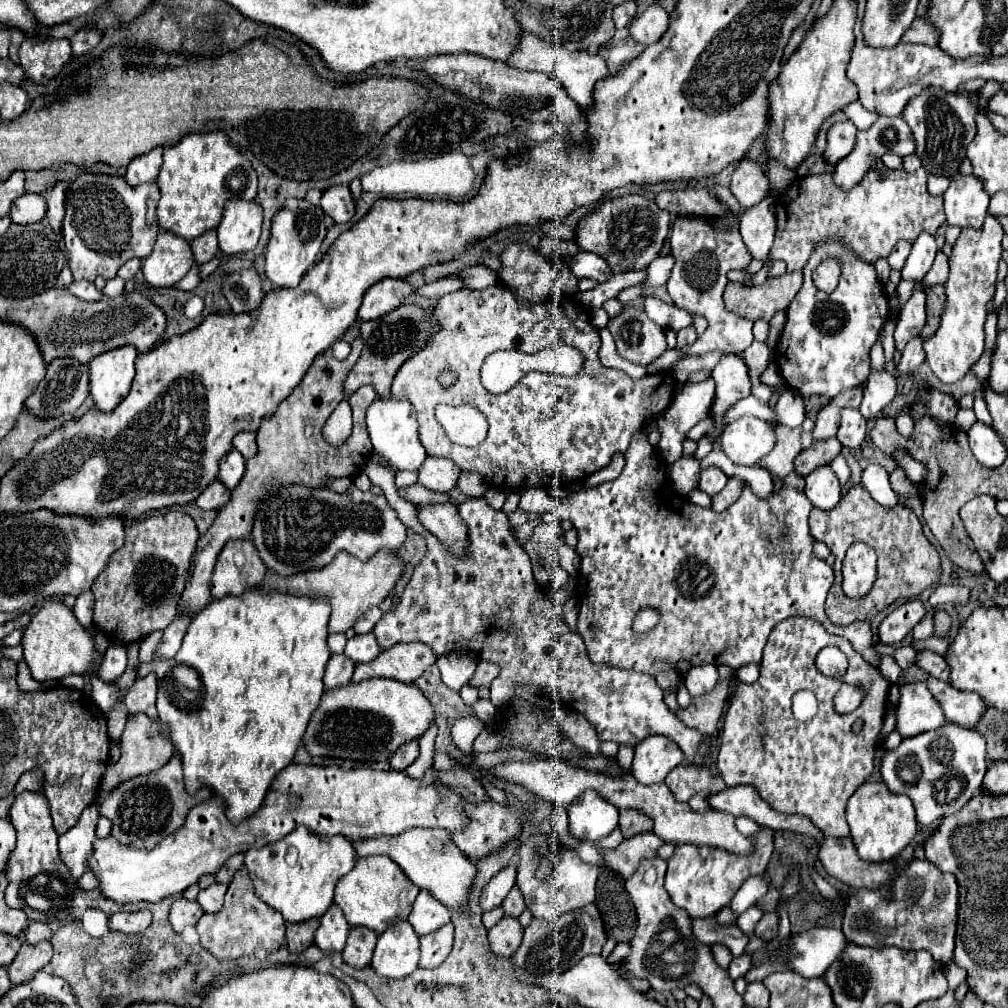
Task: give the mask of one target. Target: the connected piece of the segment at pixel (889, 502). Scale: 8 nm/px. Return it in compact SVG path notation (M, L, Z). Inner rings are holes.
M870 464L862 474L861 484L871 493L871 497L885 505L885 507L893 507L897 503L897 495L891 489L889 483L889 475L886 470L878 464Z

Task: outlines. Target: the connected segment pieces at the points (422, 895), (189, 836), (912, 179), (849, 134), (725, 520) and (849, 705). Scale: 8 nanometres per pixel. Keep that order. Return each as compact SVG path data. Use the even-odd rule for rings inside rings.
M421 889L413 903L413 911L407 919L417 935L425 935L447 925L451 921L451 911L443 903L437 903L437 899L429 895L429 891Z
M287 765L273 779L263 805L257 813L245 817L239 825L233 825L225 815L225 801L221 797L211 797L205 803L199 803L189 811L189 819L181 825L181 831L169 835L153 847L151 851L137 851L137 847L125 847L117 843L113 835L95 839L93 851L87 857L87 869L97 877L99 893L105 899L113 899L117 903L137 903L149 901L157 903L165 897L183 893L189 885L197 883L203 875L215 875L221 865L235 853L245 853L249 849L273 843L283 839L287 833L295 829L295 825L305 825L309 831L317 835L345 835L349 839L371 839L381 835L401 835L411 827L439 827L447 831L461 831L467 827L467 817L463 813L463 799L451 789L443 787L435 775L435 769L427 769L425 777L415 781L409 779L401 771L373 771L373 769L341 769L341 767L319 767L319 765Z
M873 169L861 185L849 193L833 183L829 173L809 175L801 181L795 179L783 193L781 207L775 209L777 231L775 243L769 251L771 259L787 263L787 271L801 271L815 247L815 243L831 233L843 235L845 243L867 263L875 263L887 257L897 241L913 243L921 233L935 235L945 223L943 199L933 197L927 191L927 171L919 169L907 173L903 169L889 169L885 181L881 181L877 169Z
M839 121L831 125L827 131L827 151L825 151L825 161L827 163L839 163L843 157L847 157L853 147L855 147L855 135L857 129L851 121Z
M635 433L631 439L629 449L625 451L625 459L627 465L623 469L623 473L615 479L615 481L607 481L607 483L599 483L595 487L583 489L579 493L569 495L563 503L561 503L561 511L563 517L569 519L573 523L573 527L577 529L577 537L579 543L575 547L575 551L581 557L581 565L579 565L579 581L577 581L577 591L581 595L579 599L579 625L577 625L577 633L585 639L585 647L589 651L589 659L593 659L593 663L605 663L609 667L625 667L625 669L635 669L641 673L649 673L649 675L657 675L659 671L667 671L667 669L675 669L679 673L687 673L691 667L701 665L701 663L713 663L713 665L729 665L733 669L739 669L747 663L761 663L761 655L763 655L763 647L769 639L769 633L773 631L773 627L789 617L809 617L819 621L829 633L851 639L851 645L857 653L861 653L861 657L871 665L871 667L879 667L881 663L881 655L875 651L873 647L873 631L871 625L865 621L855 621L847 627L839 627L835 623L831 623L823 611L827 593L833 585L833 569L819 559L813 553L813 537L809 533L809 525L807 525L807 517L811 513L811 501L797 489L791 485L781 485L779 491L773 491L767 499L757 497L749 483L743 481L743 491L741 497L725 511L715 513L711 509L701 509L689 501L685 501L681 495L677 495L677 491L673 491L673 487L669 485L669 481L665 479L665 465L661 463L659 455L655 455L657 451L651 447L651 443L647 441L645 433ZM641 609L657 609L657 613L661 615L661 621L657 623L657 627L653 627L653 631L647 631L645 635L637 635L633 633L633 619Z
M847 685L845 689L839 689L837 695L833 697L833 707L841 715L849 713L849 711L855 711L861 705L861 701L865 699L865 695L867 695L867 691L863 687Z

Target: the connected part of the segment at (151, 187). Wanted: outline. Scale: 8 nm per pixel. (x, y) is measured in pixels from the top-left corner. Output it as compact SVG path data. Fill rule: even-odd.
M83 173L79 175L73 185L67 191L67 207L65 207L65 221L63 221L63 239L69 249L69 267L73 271L73 277L95 281L95 277L113 279L117 275L117 269L127 259L145 259L151 253L151 247L159 233L157 223L157 209L159 203L159 187L157 183L143 183L137 187L131 187L125 183L123 177L111 177L111 175L91 175Z

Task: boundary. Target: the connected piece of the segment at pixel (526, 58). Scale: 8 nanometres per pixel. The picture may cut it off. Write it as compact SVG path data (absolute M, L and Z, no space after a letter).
M521 31L519 35L519 43L515 47L515 51L507 57L509 67L517 67L517 69L529 69L529 71L541 71L547 73L549 77L557 79L567 95L581 107L581 109L589 109L593 105L593 87L599 79L607 77L607 63L603 61L601 55L597 53L589 53L589 51L569 51L565 47L553 45L553 43L545 43L539 37L535 37L529 31Z

